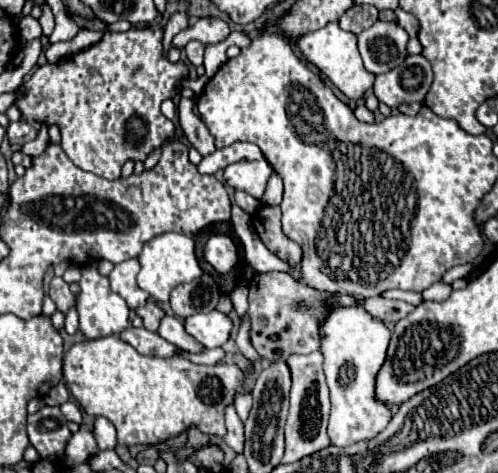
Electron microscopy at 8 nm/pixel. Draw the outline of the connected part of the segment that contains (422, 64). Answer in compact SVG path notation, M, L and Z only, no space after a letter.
M409 55L399 67L377 75L375 95L391 109L399 103L423 103L433 81L431 65L423 55Z

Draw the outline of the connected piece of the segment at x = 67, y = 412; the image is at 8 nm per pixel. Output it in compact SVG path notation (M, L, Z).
M69 400L60 406L60 409L67 421L73 421L81 425L83 421L82 413L79 405L74 400Z

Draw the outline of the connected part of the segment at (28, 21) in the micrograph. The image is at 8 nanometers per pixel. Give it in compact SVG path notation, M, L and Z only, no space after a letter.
M31 15L22 17L18 21L18 28L21 37L23 37L27 41L40 38L42 35L42 28L38 20L31 17Z

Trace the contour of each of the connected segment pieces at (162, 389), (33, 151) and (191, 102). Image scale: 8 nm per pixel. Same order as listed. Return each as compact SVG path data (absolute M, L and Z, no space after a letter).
M107 335L101 339L89 339L75 343L63 357L63 377L65 385L91 417L107 417L117 429L119 445L155 445L167 437L179 435L187 427L199 427L203 433L225 435L223 413L225 407L233 403L235 393L241 389L243 371L237 365L217 363L217 365L195 365L183 357L145 357L137 353L129 343L121 341L117 335Z
M44 123L41 124L40 132L35 140L27 142L23 145L21 152L30 157L39 156L44 152L49 144L48 127Z
M181 98L179 102L179 123L189 139L189 143L205 157L215 151L215 139L205 127L205 123L193 113L193 108L197 104L195 98Z

